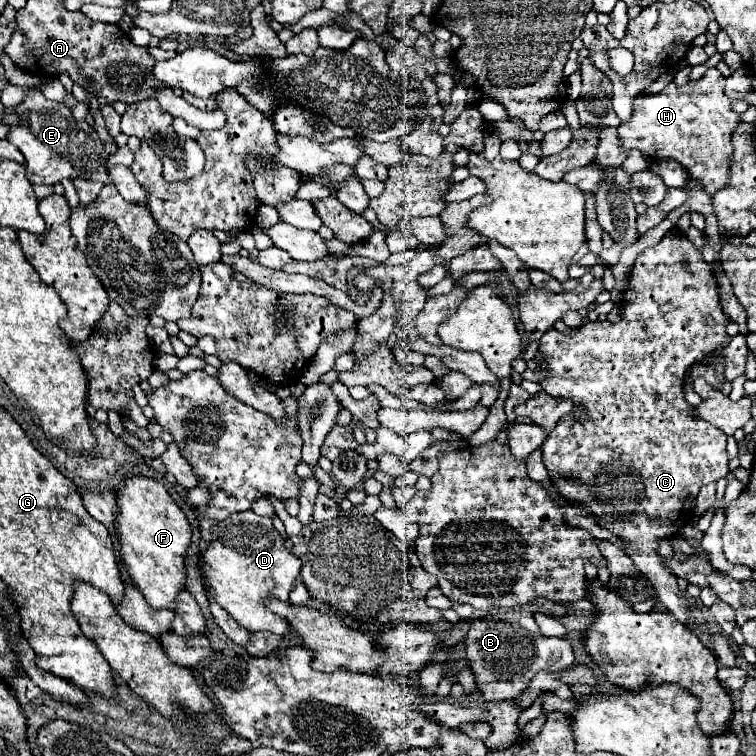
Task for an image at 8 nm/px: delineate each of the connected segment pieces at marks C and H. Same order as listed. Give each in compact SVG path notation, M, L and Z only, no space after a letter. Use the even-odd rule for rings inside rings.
M676 230L668 232L660 244L642 252L632 270L636 272L630 274L630 288L622 297L626 312L622 312L618 324L610 324L608 320L586 322L572 334L550 328L538 342L538 356L546 358L544 368L548 370L548 376L538 380L542 390L552 398L572 400L574 406L582 406L588 416L584 422L574 422L572 412L566 414L548 434L542 446L542 458L554 488L558 488L566 500L584 504L588 516L594 516L602 528L608 528L626 542L624 552L650 580L656 598L676 620L686 622L690 616L688 600L678 590L674 572L658 556L658 540L676 536L686 516L692 516L698 490L728 474L726 436L712 424L692 416L690 404L684 398L684 378L692 364L712 356L716 378L724 384L724 360L718 354L724 344L730 342L726 334L730 320L720 306L718 284L710 264L706 264L694 244ZM682 256L688 258L688 266L682 264ZM594 400L600 402L600 410L594 406Z
M710 68L698 82L676 86L670 82L658 94L640 92L634 98L632 118L618 126L622 148L636 148L644 156L680 162L688 174L704 184L708 194L718 192L728 178L728 158L732 156L732 128L740 124L738 114L730 108L730 98L724 94L724 76Z

